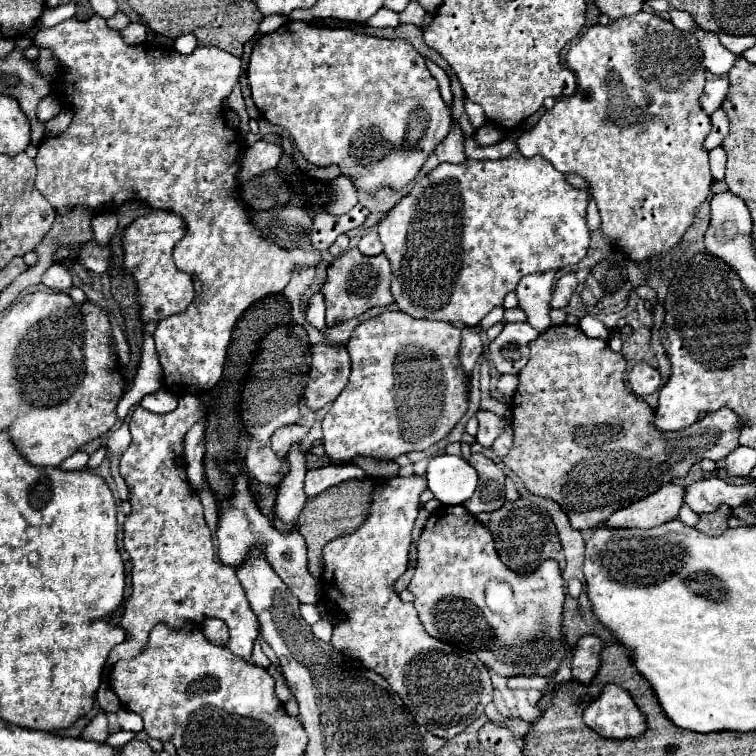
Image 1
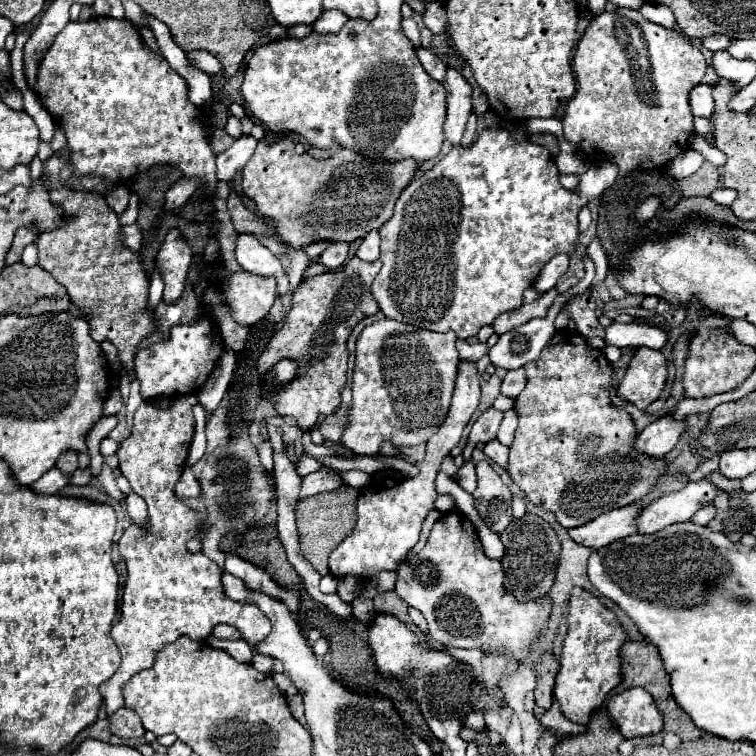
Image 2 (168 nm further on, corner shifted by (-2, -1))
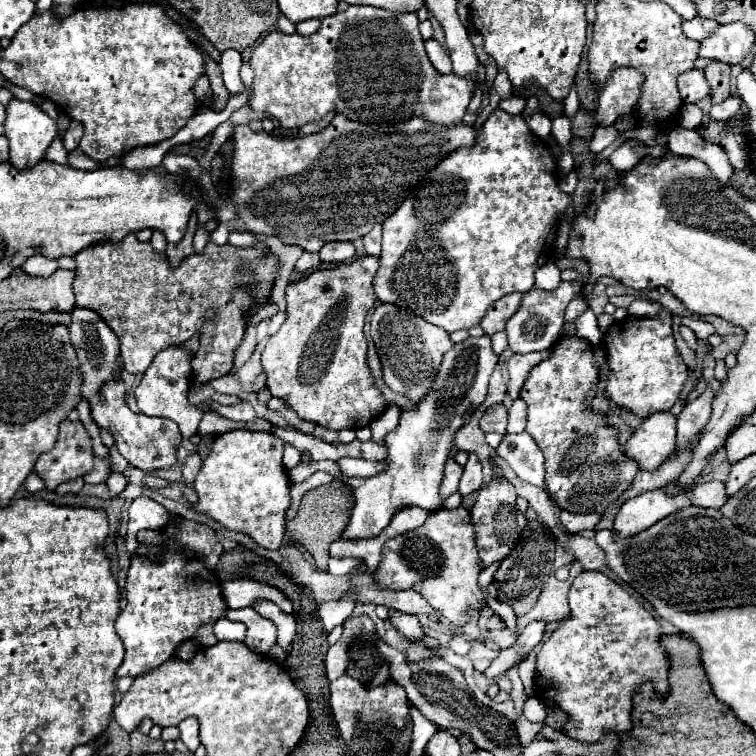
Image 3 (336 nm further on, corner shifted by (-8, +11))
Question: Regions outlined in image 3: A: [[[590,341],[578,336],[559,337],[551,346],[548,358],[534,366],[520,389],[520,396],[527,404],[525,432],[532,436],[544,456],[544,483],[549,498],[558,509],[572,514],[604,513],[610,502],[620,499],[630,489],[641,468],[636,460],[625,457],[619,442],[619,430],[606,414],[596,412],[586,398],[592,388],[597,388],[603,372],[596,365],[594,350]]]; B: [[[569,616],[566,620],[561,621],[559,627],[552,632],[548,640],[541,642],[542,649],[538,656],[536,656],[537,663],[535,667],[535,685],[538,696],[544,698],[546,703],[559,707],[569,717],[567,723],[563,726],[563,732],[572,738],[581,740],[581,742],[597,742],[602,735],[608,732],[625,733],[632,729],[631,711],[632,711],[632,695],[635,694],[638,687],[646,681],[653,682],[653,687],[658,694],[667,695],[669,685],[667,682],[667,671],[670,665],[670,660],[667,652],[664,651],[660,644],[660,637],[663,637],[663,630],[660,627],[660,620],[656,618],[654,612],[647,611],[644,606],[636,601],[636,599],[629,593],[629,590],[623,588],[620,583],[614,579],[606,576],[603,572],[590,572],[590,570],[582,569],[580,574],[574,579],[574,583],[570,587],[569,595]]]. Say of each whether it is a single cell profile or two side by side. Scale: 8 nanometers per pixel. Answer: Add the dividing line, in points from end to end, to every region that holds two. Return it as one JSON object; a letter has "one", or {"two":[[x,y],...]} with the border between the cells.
{"A":"one","B":"one"}

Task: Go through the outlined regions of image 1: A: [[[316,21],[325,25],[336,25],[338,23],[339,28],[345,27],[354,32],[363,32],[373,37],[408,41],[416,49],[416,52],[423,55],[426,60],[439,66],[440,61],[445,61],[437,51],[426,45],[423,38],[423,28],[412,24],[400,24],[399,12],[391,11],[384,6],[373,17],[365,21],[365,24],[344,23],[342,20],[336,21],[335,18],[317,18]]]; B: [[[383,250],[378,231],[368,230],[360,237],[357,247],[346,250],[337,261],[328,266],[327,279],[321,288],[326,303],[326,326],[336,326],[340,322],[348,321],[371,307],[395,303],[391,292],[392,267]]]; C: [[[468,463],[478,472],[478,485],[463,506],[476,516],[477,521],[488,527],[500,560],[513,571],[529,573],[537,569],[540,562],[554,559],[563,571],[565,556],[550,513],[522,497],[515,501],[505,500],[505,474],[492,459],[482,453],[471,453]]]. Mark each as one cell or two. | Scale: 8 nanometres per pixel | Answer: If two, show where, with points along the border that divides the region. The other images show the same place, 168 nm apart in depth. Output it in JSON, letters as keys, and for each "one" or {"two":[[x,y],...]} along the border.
{"A":{"two":[[365,24],[376,27],[391,27],[399,24]]},"B":{"two":[[356,248],[367,255],[375,255],[382,252]]},"C":{"two":[[505,500],[497,509],[482,511],[476,516]]}}

